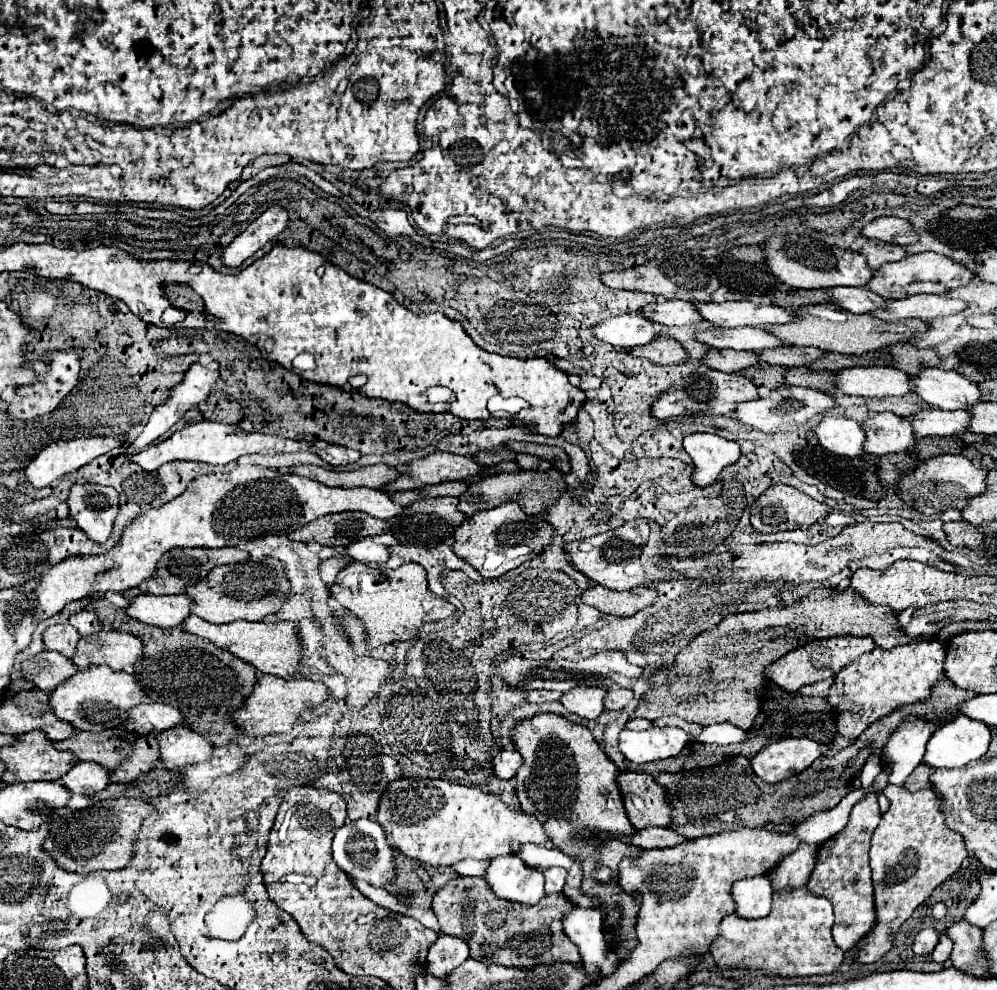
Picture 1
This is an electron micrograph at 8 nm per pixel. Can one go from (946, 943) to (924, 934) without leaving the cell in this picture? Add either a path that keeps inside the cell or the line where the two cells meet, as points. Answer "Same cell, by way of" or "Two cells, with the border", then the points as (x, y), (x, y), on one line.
Two cells, with the border (927, 958), (929, 956), (929, 953), (932, 953), (933, 949), (935, 949), (935, 947), (937, 946), (940, 936)

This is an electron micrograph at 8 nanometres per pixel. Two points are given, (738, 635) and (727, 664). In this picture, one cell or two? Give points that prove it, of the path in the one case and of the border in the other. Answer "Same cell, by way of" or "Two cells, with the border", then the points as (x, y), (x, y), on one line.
Same cell, by way of (736, 649)

